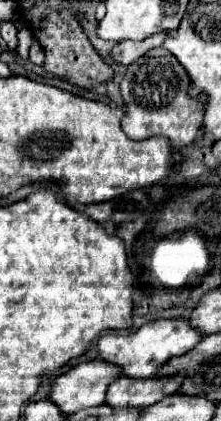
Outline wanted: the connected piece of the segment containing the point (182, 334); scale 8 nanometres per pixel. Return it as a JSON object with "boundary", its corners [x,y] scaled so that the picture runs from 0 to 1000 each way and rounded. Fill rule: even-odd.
{"boundary":[[[719,758],[719,762],[647,772],[638,781],[620,781],[611,791],[584,791],[584,796],[448,800],[439,843],[457,857],[529,867],[548,876],[557,895],[674,900],[710,886],[710,876],[729,867],[747,867],[765,857],[765,848],[801,848],[819,838],[864,834],[900,815],[910,800],[919,796],[900,796],[882,781],[864,781],[855,762],[837,762],[837,758]]]}

